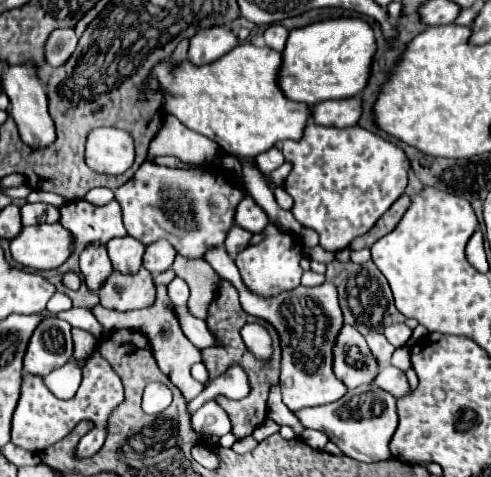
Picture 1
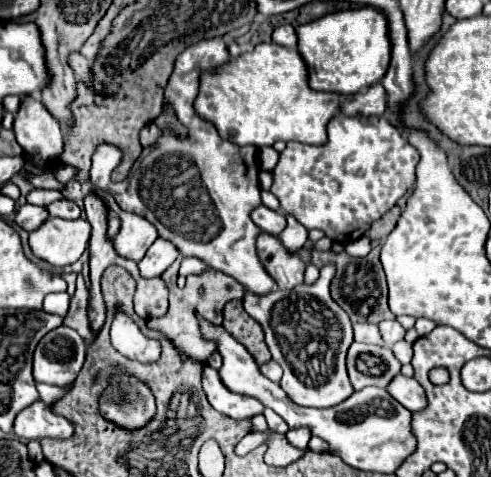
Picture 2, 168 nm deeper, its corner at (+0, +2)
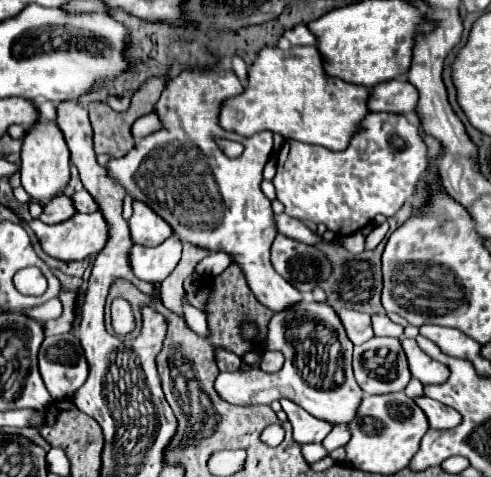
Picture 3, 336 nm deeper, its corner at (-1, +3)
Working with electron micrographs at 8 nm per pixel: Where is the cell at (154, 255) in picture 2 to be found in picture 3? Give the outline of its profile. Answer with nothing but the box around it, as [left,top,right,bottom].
[129,237,181,283]

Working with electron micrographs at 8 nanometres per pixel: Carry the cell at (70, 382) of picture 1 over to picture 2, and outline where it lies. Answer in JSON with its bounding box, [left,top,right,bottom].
[36,382,74,404]

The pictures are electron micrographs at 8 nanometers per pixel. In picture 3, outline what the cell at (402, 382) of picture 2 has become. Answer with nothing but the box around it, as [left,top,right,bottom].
[417,397,463,429]

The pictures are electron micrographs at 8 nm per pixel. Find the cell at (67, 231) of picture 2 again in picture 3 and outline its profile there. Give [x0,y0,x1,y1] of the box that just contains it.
[2,190,109,261]

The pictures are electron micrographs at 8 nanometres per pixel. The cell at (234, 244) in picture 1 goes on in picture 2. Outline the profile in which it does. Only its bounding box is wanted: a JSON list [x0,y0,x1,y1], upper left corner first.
[256,232,306,290]

